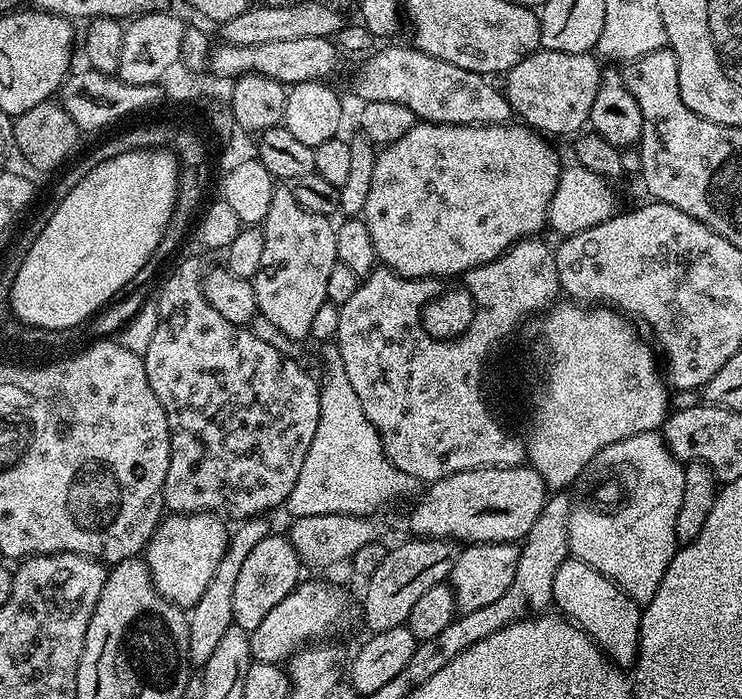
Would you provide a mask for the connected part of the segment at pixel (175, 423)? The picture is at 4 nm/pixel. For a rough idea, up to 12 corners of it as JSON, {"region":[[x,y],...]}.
{"region":[[206,268],[160,288],[142,353],[172,514],[244,520],[187,613],[188,663],[318,427],[317,377],[226,322]]}

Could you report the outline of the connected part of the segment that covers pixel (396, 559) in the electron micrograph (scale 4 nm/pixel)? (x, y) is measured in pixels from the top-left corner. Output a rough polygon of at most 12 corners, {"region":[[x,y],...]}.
{"region":[[408,538],[367,577],[364,624],[405,627],[451,577],[455,540]]}

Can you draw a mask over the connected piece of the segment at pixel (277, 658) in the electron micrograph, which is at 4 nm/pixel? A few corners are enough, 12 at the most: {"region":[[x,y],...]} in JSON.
{"region":[[305,579],[250,634],[253,661],[283,665],[331,637],[348,608]]}

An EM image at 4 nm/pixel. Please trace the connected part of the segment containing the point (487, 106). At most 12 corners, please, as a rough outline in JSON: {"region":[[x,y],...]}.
{"region":[[414,46],[361,63],[361,101],[430,124],[507,124],[489,77]]}

